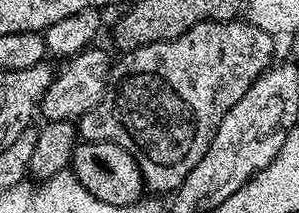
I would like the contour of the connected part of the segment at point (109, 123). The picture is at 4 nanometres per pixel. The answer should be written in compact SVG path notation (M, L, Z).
M239 18L205 20L175 40L133 48L113 61L106 93L92 111L77 121L77 135L86 142L103 140L128 150L138 163L145 187L150 192L173 194L184 178L192 174L192 166L204 158L224 114L228 114L228 110L248 94L248 86L271 67L275 59L274 42L273 35Z

